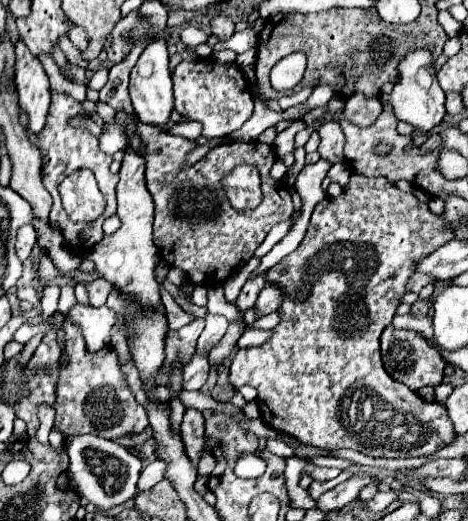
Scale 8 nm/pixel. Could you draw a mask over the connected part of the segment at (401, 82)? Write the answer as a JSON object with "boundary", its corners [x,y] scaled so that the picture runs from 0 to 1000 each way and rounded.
{"boundary":[[[887,96],[870,104],[853,123],[853,154],[840,165],[840,177],[818,180],[814,192],[831,192],[840,200],[848,230],[865,230],[900,253],[917,253],[929,242],[938,242],[951,230],[955,211],[951,211],[951,177],[929,157],[929,131],[921,104],[912,104],[912,96]]]}

